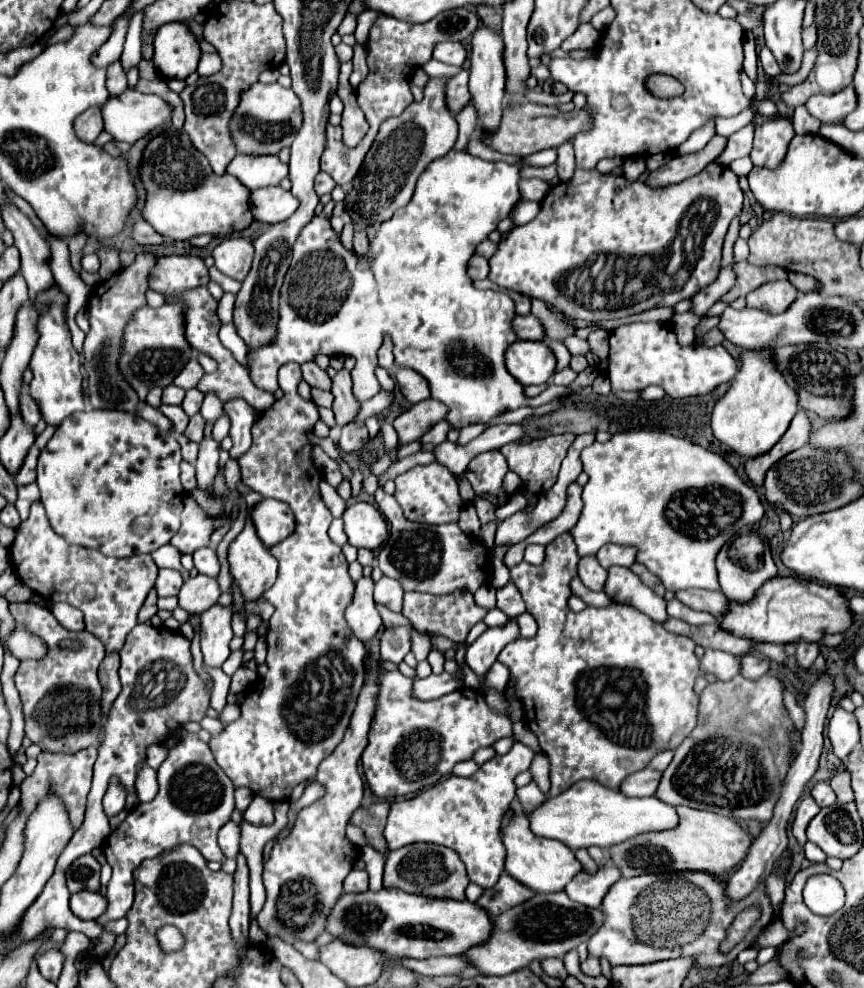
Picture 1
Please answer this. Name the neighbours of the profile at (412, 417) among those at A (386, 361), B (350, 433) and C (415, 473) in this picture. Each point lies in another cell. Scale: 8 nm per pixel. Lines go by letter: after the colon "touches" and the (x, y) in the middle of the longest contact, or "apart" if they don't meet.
A: apart
B: apart
C: apart

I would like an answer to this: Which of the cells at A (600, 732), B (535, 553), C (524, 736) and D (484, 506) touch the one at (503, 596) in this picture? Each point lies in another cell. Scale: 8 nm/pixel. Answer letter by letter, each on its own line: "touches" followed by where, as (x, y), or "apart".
A: touches (519, 594)
B: apart
C: apart
D: apart

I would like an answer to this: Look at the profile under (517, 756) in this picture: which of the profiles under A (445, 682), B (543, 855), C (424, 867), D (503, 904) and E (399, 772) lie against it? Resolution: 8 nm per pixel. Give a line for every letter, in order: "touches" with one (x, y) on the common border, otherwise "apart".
A: apart
B: touches (504, 847)
C: touches (440, 845)
D: touches (495, 883)
E: touches (421, 790)

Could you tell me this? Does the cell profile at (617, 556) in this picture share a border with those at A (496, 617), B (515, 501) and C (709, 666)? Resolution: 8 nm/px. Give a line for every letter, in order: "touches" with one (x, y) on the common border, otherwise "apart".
A: apart
B: apart
C: apart

